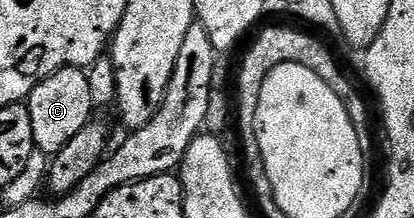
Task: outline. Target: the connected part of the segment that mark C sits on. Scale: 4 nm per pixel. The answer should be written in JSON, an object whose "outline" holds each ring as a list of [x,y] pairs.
{"outline":[[[66,66],[39,82],[37,88],[30,93],[28,105],[32,116],[34,145],[48,156],[60,153],[68,140],[72,140],[80,128],[89,124],[96,110],[89,92],[87,71],[76,66]]]}

